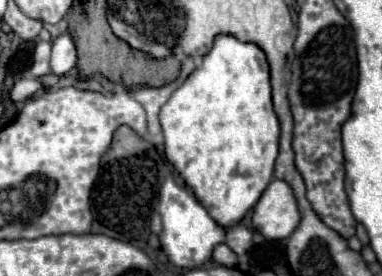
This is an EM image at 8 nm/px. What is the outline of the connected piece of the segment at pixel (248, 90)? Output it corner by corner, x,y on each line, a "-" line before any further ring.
229,34
215,36
211,50
169,96
159,118
165,134
167,160
177,168
217,224
225,228
239,224
253,204
257,204
269,180
273,180
273,166
279,152
279,120
271,104
269,64
263,50
253,42
241,42

